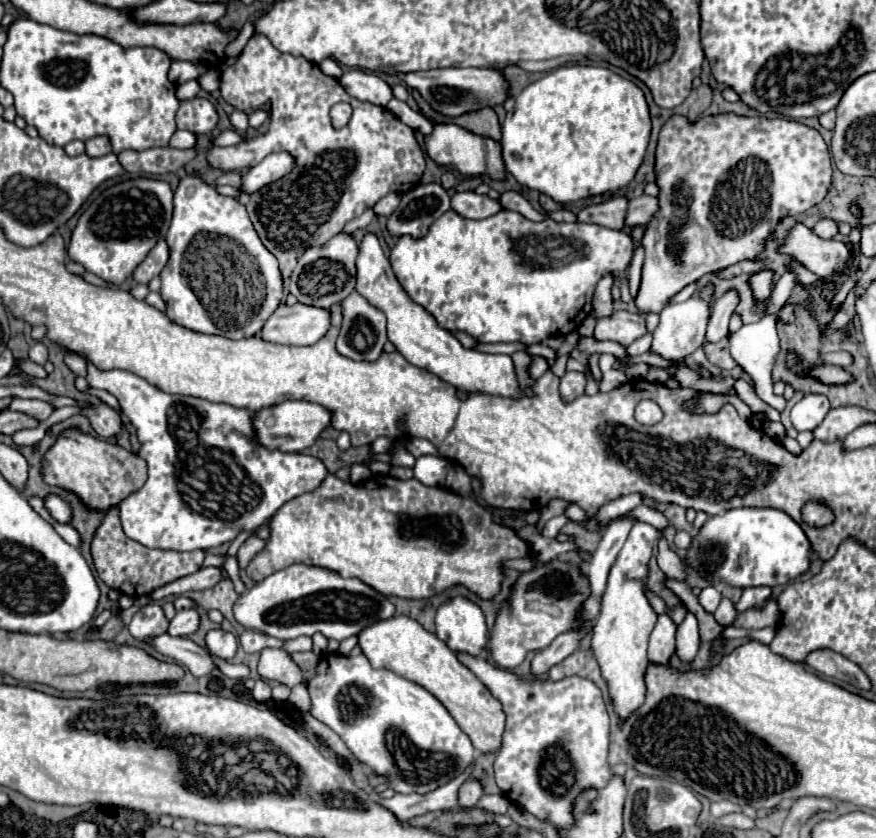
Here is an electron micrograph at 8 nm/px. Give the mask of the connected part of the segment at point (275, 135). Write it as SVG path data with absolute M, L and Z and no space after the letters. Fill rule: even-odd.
M265 36L249 38L233 68L221 72L221 94L229 98L227 102L231 106L247 114L271 102L271 128L267 134L259 134L237 146L213 148L209 154L211 166L225 172L245 170L261 162L267 156L265 152L293 154L293 172L269 184L265 190L257 190L247 202L249 218L265 248L277 256L285 280L307 248L323 246L349 220L373 208L389 192L405 194L421 182L425 156L407 124L399 122L381 106L351 98L339 80L323 74L317 64L279 52ZM237 64L253 64L253 68L243 68L243 74L237 74ZM337 102L349 102L353 106L351 120L339 130L333 128L329 116L331 106Z

